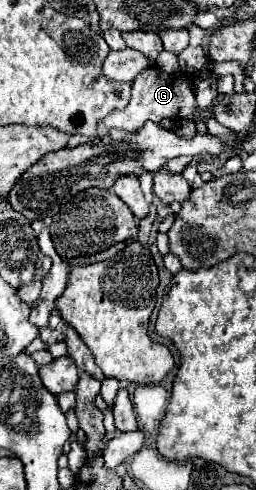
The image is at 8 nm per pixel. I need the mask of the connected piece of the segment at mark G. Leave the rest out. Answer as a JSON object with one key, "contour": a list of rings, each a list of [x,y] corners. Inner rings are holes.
{"contour":[[[147,68],[145,72],[141,72],[135,80],[133,80],[133,92],[131,92],[131,100],[127,104],[125,110],[115,110],[113,114],[109,114],[103,124],[107,128],[121,128],[127,132],[139,132],[143,128],[143,124],[147,120],[161,124],[161,120],[165,118],[187,118],[193,122],[199,120],[209,120],[215,114],[215,106],[217,106],[217,98],[205,108],[205,110],[197,110],[197,102],[195,102],[195,92],[193,86],[187,78],[185,72],[175,72],[175,74],[165,74],[159,68]]]}

